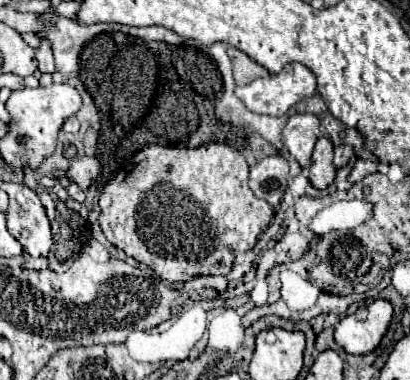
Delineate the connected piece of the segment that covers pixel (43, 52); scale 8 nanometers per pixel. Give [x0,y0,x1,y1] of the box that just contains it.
[35,33,55,73]

